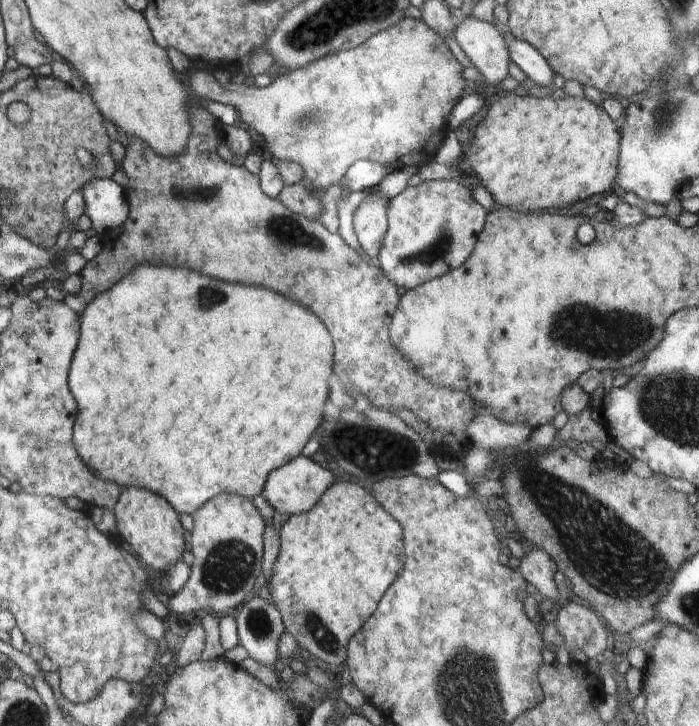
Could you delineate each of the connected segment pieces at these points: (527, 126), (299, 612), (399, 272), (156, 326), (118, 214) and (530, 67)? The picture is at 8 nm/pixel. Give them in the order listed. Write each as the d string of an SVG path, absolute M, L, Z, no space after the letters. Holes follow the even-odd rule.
M517 91L492 97L486 118L476 126L474 139L464 149L464 153L476 174L475 179L492 195L494 204L524 212L552 210L556 204L566 206L586 196L605 195L608 190L612 190L618 174L620 137L618 124L587 97L562 96L554 100L551 96L536 98Z
M334 481L318 504L304 514L294 514L280 528L280 556L268 580L270 598L280 612L285 630L296 640L298 648L309 652L313 659L326 662L332 669L342 670L350 638L376 608L380 596L398 578L404 566L402 528L372 494L354 482Z
M457 179L428 180L414 187L407 186L389 202L387 231L377 256L379 267L394 286L403 286L406 289L419 287L441 277L452 268L458 268L468 258L484 228L486 215L487 211L474 200L472 190L460 184Z
M152 262L138 263L140 266L136 266L130 274L126 274L116 286L112 286L110 290L96 296L88 304L88 308L84 308L84 312L80 314L80 340L78 340L78 346L76 346L70 365L70 390L80 404L80 410L78 410L80 418L76 419L74 426L76 448L79 449L84 464L87 464L88 468L91 468L92 472L95 472L96 476L102 480L114 482L120 488L130 488L130 486L132 488L134 486L146 488L158 496L163 496L178 515L193 515L208 500L212 500L212 496L216 496L218 492L234 493L253 499L254 496L260 495L262 492L268 472L284 466L290 462L290 459L296 458L310 440L310 436L320 428L324 421L324 404L328 398L328 376L333 375L334 345L332 337L324 328L322 320L312 310L304 308L302 304L298 304L290 298L284 300L276 292L246 286L246 284L230 284L224 280L202 276L196 270L188 272L188 268L150 266ZM160 340L164 342L164 348L156 346L156 344L160 344Z
M94 178L83 192L86 218L96 232L111 231L128 220L126 189L112 178Z
M507 33L506 35L509 58L526 74L527 81L537 86L555 90L554 74L556 72L550 68L548 62L544 60L537 49L523 40L511 38Z

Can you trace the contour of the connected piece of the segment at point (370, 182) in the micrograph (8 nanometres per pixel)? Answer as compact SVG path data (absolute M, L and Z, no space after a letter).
M356 160L352 168L348 168L343 179L339 182L342 190L349 190L349 194L355 192L374 190L386 176L392 172L389 166L378 164L369 160Z

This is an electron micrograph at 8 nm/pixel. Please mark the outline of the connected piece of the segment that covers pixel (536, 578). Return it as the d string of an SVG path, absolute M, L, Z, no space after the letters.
M534 547L520 560L519 571L524 580L532 584L542 594L543 598L548 598L550 602L555 603L555 607L560 606L557 603L559 588L554 580L554 574L557 570L558 568L552 562L552 558L539 547Z

